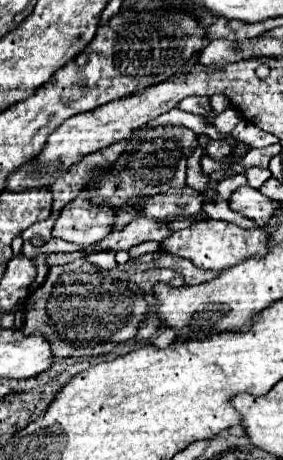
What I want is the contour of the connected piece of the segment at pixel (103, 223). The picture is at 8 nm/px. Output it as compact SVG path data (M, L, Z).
M82 190L76 200L64 206L60 212L52 236L62 238L80 246L98 244L112 230L114 210L108 206L94 206L90 202L90 192Z

